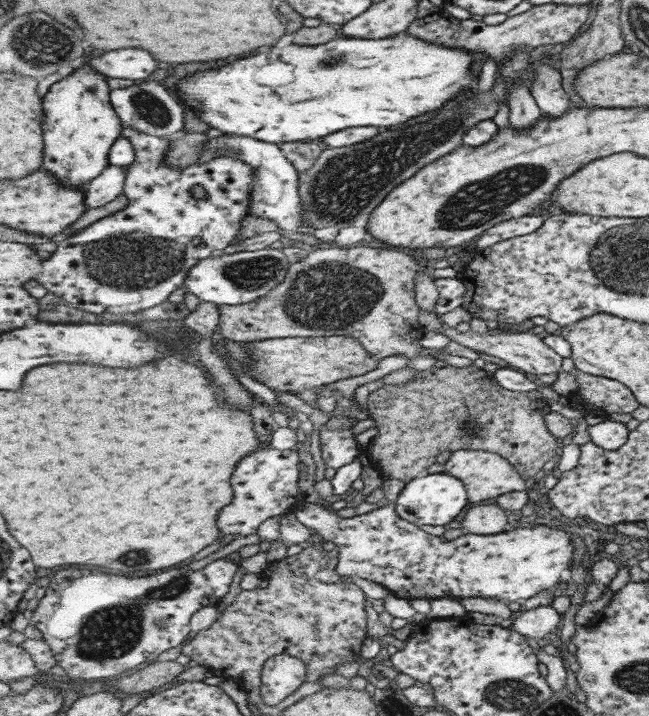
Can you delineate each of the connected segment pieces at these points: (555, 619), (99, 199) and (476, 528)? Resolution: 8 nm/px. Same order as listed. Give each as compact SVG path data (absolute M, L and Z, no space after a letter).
M539 606L518 613L510 627L530 641L545 639L561 624L561 619L562 614L553 606Z
M110 165L101 176L95 177L86 186L87 210L101 208L124 194L126 174L121 166Z
M497 504L479 505L468 509L461 528L478 535L496 535L504 531L509 511Z

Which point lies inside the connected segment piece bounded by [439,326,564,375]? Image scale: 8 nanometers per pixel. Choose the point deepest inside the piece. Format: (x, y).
(525, 352)

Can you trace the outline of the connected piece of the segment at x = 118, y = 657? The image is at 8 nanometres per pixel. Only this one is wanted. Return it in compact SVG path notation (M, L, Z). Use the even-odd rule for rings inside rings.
M235 555L229 556L224 559L217 559L199 571L192 572L183 568L181 565L179 569L171 569L169 572L161 572L161 574L155 574L155 576L149 576L149 578L127 578L127 576L113 576L113 574L101 574L101 572L91 572L91 570L63 570L59 572L53 582L50 582L46 588L46 594L41 599L38 607L34 610L33 616L30 618L31 624L33 624L42 634L45 642L51 646L55 658L57 658L58 665L67 672L67 678L82 678L82 679L100 679L111 678L111 676L119 676L127 670L137 670L138 668L145 666L147 663L157 660L163 652L179 646L180 648L187 643L187 641L194 635L191 629L192 619L195 612L199 612L201 609L216 606L221 598L229 592L229 586L235 578L235 572L237 572L238 559Z

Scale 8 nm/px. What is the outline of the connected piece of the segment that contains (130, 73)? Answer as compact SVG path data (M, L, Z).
M125 48L125 50L105 52L103 56L93 58L89 64L91 68L95 68L95 72L101 72L108 78L123 78L141 82L157 70L159 62L147 50Z

